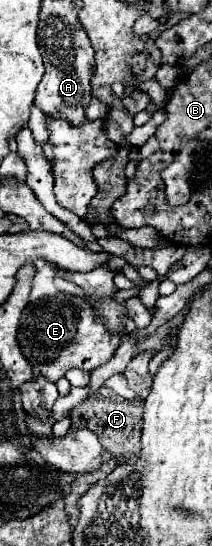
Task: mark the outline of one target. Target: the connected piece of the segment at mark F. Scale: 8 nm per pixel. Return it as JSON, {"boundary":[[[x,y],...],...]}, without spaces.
{"boundary":[[[103,386],[97,390],[97,394],[93,394],[91,400],[87,400],[79,408],[71,410],[69,418],[71,418],[71,430],[89,428],[95,434],[99,434],[101,442],[117,458],[117,462],[135,462],[137,460],[137,456],[141,452],[139,434],[141,434],[141,426],[143,426],[143,400],[141,398],[127,400]]]}

